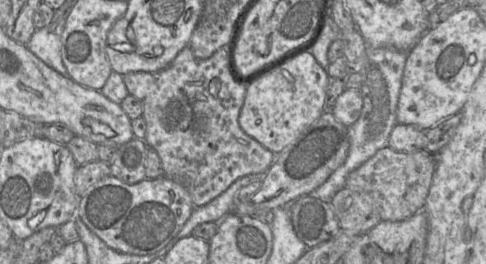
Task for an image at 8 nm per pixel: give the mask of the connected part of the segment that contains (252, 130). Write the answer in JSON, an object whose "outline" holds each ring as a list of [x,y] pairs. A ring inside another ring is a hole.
{"outline":[[[305,52],[247,87],[239,115],[241,129],[274,154],[289,144],[324,113],[331,78],[310,52]]]}

